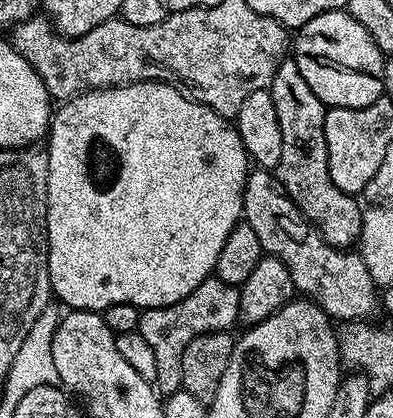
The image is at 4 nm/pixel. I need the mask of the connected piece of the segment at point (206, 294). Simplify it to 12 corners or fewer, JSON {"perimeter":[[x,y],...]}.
{"perimeter":[[210,275],[191,295],[142,312],[155,385],[176,393],[183,351],[238,324],[241,291]]}

